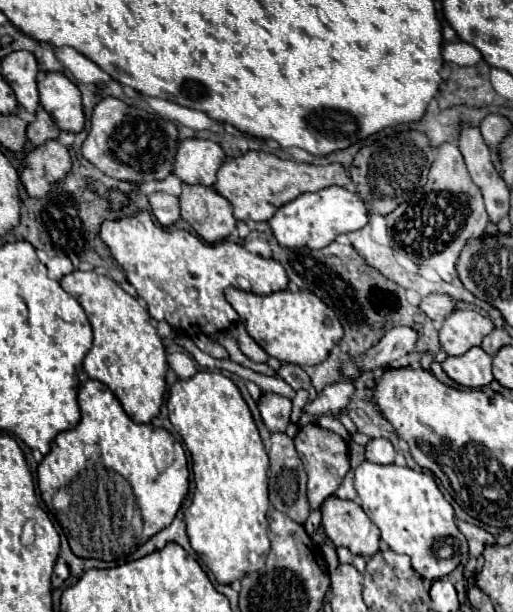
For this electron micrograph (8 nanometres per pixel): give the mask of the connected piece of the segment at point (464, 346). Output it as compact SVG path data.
M458 310L452 312L442 328L438 330L440 344L450 356L460 356L474 346L480 346L482 338L494 330L490 318L482 316L476 310Z

